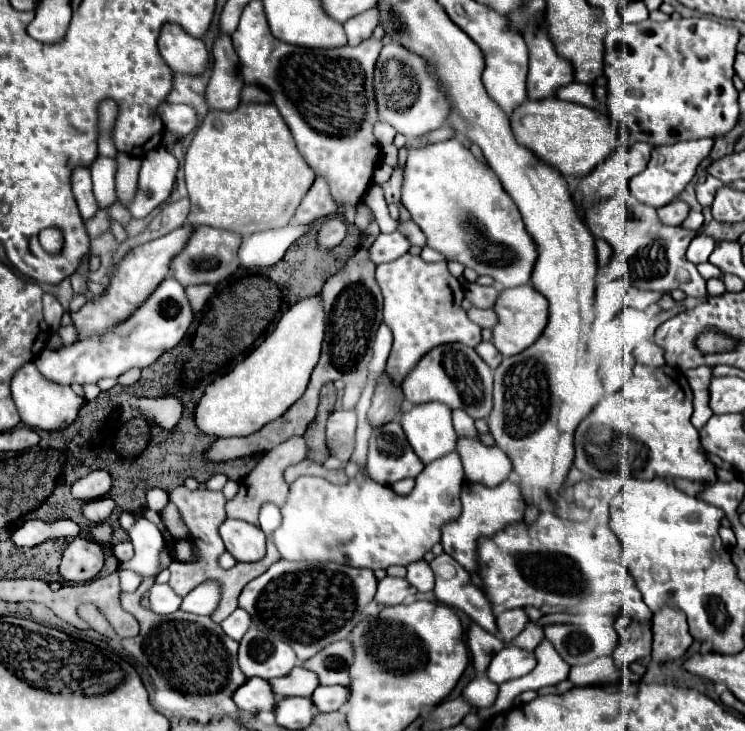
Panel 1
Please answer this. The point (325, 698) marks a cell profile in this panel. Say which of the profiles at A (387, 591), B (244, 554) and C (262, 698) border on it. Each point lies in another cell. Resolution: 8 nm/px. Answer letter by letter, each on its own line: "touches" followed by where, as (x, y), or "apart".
A: apart
B: apart
C: apart

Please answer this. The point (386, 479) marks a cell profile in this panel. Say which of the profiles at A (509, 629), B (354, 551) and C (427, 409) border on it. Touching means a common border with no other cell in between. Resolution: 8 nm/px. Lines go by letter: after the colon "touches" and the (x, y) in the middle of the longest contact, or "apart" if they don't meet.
A: apart
B: touches (378, 482)
C: touches (409, 443)

